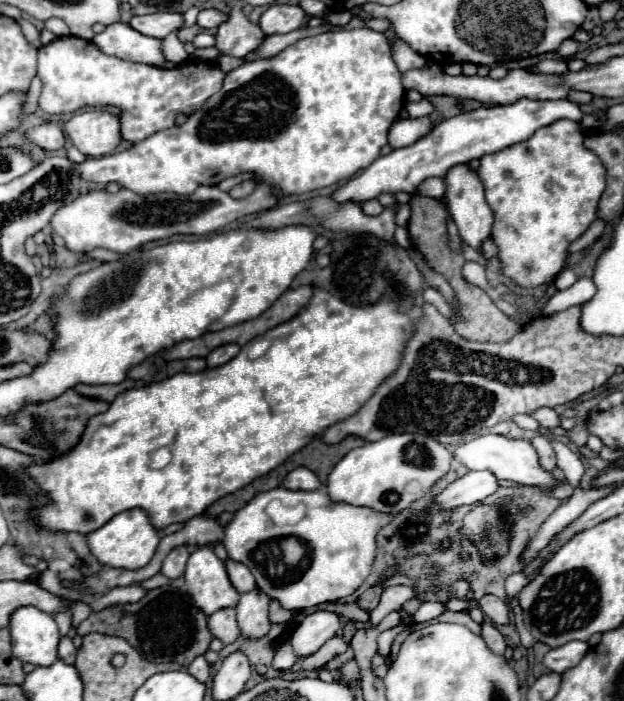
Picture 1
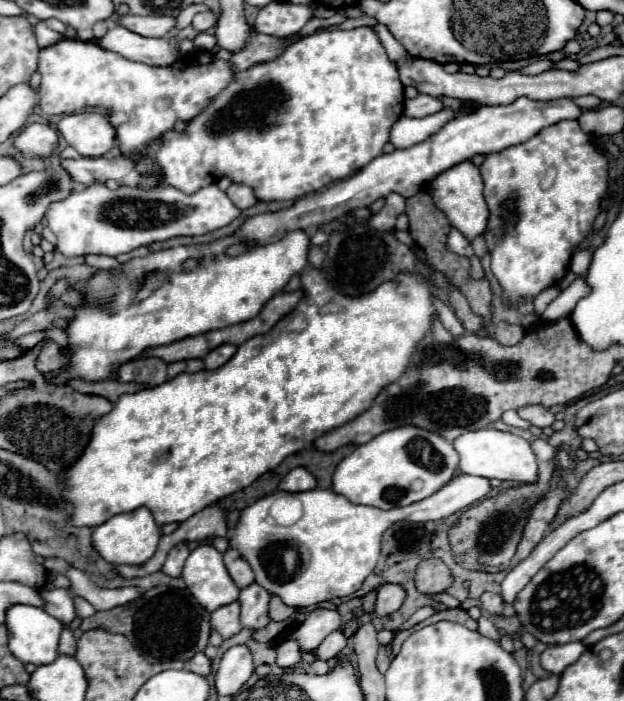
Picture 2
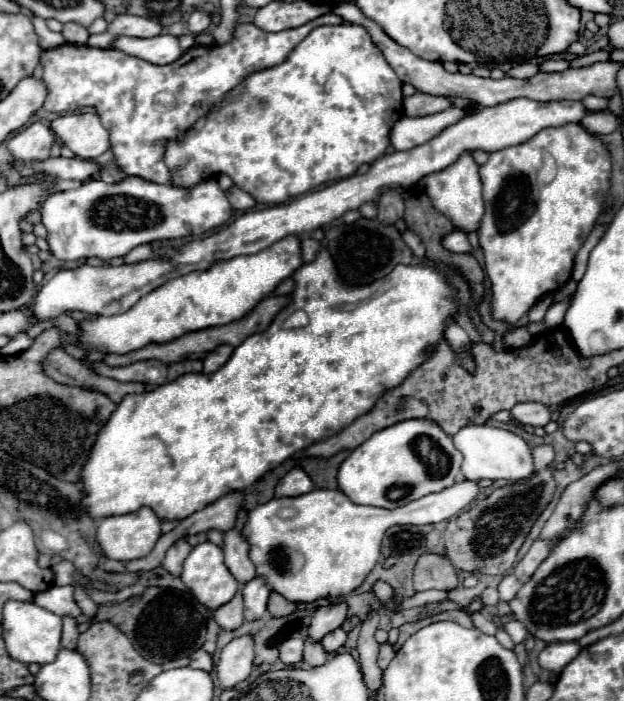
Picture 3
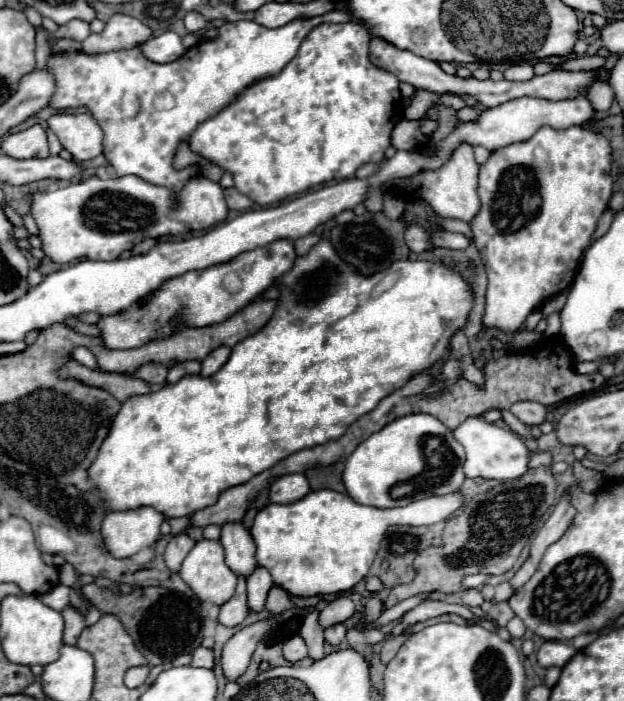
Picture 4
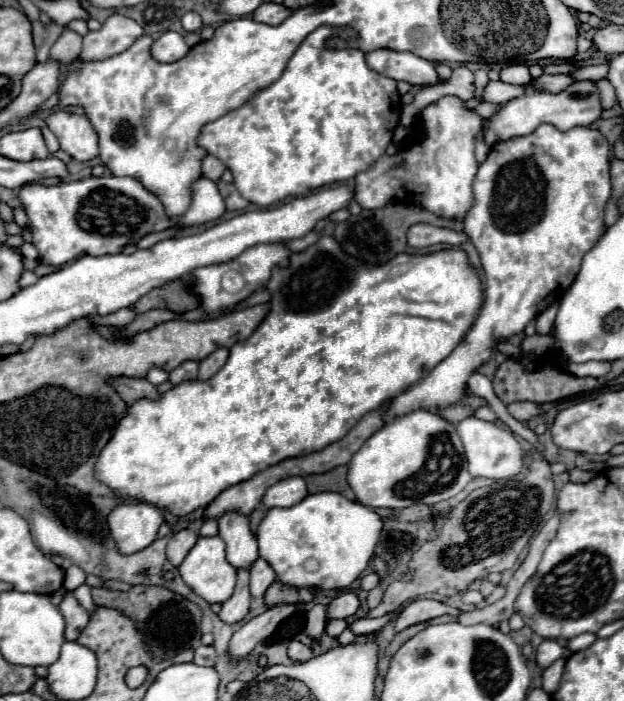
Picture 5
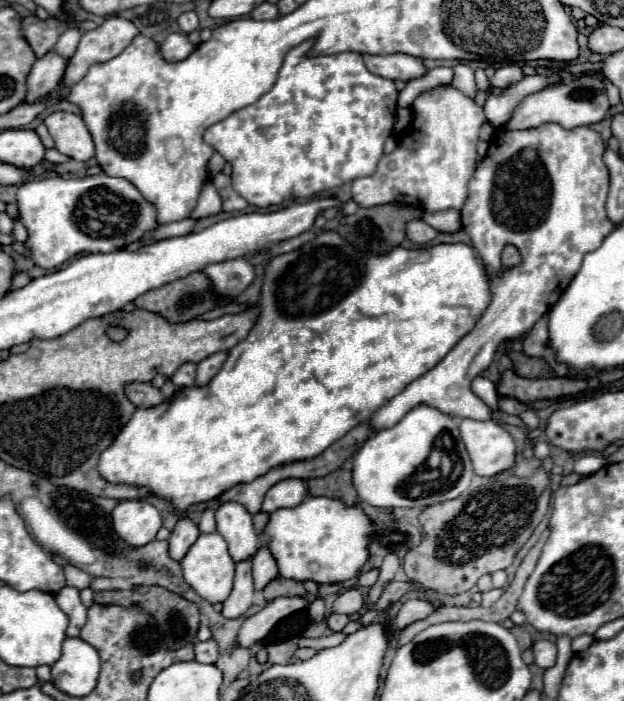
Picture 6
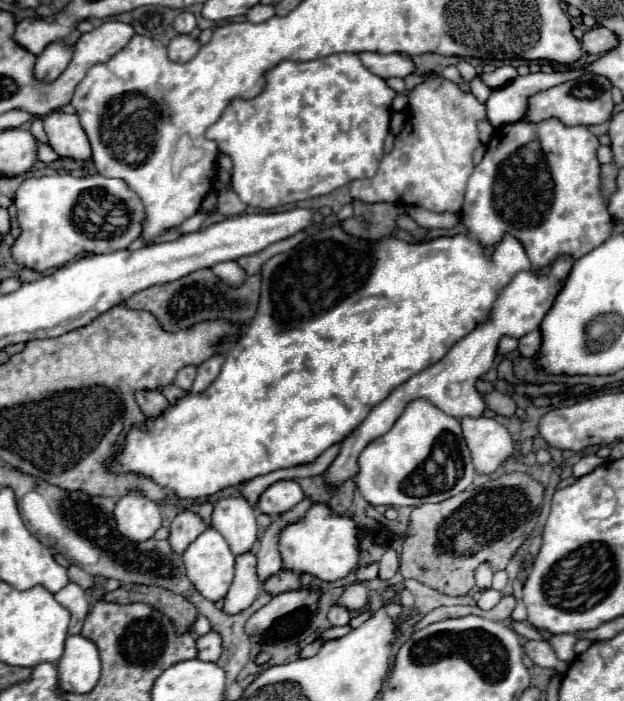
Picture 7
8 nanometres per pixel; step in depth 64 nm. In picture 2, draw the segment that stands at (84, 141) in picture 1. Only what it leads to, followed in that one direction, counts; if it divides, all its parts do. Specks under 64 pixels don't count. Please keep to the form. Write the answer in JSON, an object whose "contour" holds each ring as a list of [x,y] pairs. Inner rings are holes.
{"contour":[[[80,112],[64,116],[58,122],[58,130],[66,138],[66,142],[78,150],[78,154],[90,158],[104,156],[114,148],[116,142],[114,126],[110,126],[106,114],[100,112]]]}

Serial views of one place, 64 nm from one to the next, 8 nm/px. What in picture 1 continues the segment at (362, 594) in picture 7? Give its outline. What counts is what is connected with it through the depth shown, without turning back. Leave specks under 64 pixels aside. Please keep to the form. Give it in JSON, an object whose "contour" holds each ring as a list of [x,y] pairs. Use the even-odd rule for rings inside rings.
{"contour":[[[314,612],[306,616],[290,638],[296,658],[306,658],[318,652],[332,636],[336,636],[338,628],[338,614],[334,612]]]}

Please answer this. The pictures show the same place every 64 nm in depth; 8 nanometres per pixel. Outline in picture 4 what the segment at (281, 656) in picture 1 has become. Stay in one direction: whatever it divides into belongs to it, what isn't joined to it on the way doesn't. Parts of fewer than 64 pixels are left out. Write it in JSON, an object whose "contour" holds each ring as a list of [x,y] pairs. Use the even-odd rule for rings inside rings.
{"contour":[[[292,636],[290,640],[286,640],[284,646],[282,646],[282,652],[284,652],[284,658],[286,658],[288,662],[292,662],[292,664],[308,658],[306,644],[304,644],[304,640],[302,640],[300,636]]]}

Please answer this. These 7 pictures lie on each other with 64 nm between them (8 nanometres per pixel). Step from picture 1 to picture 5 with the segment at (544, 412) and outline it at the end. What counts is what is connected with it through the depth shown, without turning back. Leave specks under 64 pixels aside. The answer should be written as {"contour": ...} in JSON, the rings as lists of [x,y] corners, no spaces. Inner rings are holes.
{"contour":[[[514,402],[508,406],[508,412],[520,422],[530,422],[532,418],[538,418],[542,414],[540,406],[534,402]]]}

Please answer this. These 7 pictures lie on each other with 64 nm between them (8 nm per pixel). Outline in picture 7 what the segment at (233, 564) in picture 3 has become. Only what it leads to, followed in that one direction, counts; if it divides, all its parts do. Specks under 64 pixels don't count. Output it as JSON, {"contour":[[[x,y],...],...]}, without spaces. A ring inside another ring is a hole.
{"contour":[[[240,496],[222,498],[212,512],[212,528],[218,530],[234,556],[246,554],[252,550],[254,542],[258,540],[256,528],[256,514],[254,506],[248,504]]]}

